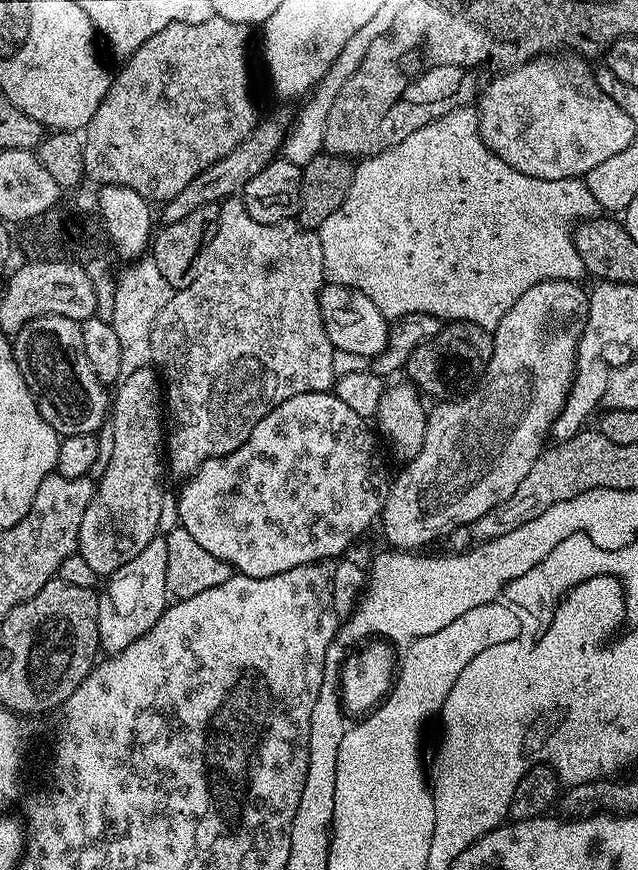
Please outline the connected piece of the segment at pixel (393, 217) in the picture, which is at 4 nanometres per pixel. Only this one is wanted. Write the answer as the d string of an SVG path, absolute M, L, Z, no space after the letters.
M472 106L455 108L450 110L450 114L422 126L422 130L414 130L414 134L410 134L410 138L403 142L398 142L398 146L377 156L365 156L353 167L350 190L342 206L338 206L338 210L334 210L334 214L330 214L330 218L326 218L326 222L322 222L318 229L324 274L331 283L341 284L344 288L353 288L356 292L366 294L366 298L370 298L370 302L374 302L374 306L378 306L378 310L386 318L425 312L436 316L442 322L476 324L485 330L492 330L510 310L510 306L514 306L514 302L518 302L518 298L522 298L522 294L530 290L530 286L547 280L580 282L585 279L584 263L576 249L574 229L578 222L593 219L597 212L598 205L594 194L590 194L583 179L539 180L514 170L509 164L504 164L502 158L498 158L482 142L479 111Z

